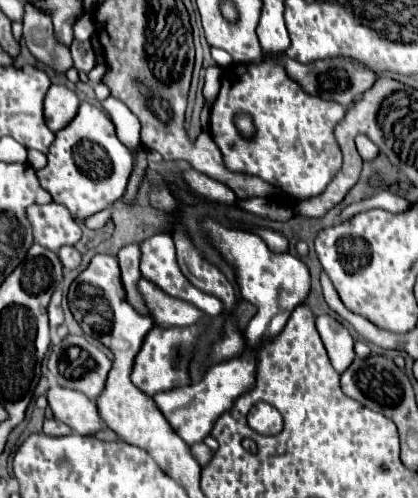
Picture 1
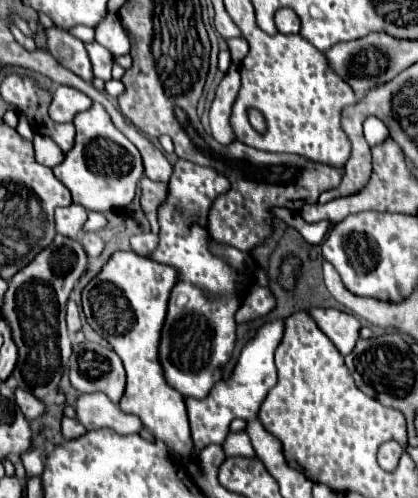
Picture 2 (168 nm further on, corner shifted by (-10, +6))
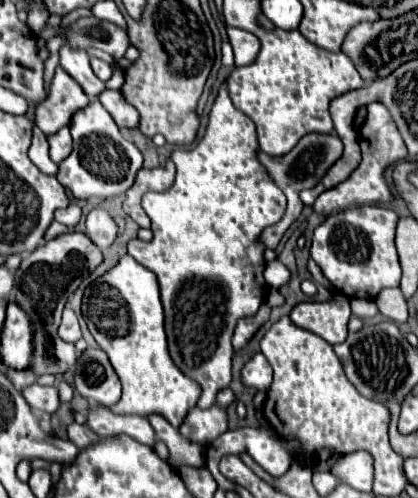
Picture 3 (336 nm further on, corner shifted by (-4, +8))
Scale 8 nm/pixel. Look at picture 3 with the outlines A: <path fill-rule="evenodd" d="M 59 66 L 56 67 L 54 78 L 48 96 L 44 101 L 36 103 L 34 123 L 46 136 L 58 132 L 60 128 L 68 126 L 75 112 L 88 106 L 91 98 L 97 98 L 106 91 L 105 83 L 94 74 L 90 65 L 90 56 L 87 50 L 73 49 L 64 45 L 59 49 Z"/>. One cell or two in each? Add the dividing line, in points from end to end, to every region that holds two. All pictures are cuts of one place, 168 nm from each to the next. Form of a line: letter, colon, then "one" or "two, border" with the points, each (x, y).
A: two, border (60, 65), (75, 81), (90, 98)

